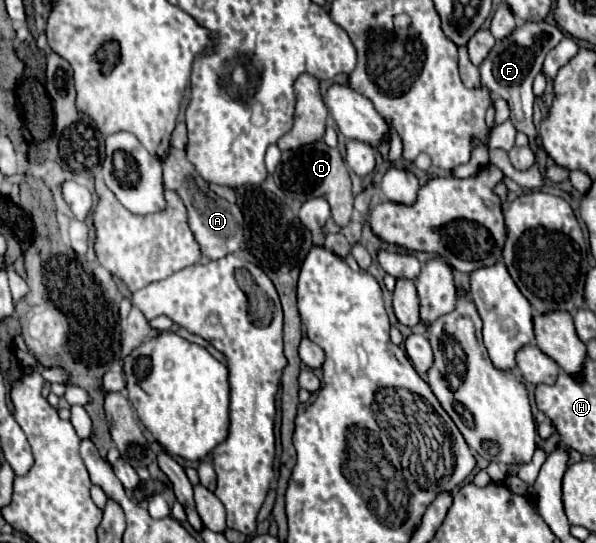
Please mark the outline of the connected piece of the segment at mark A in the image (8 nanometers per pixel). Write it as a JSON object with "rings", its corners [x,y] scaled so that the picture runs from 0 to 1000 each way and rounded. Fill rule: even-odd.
{"rings":[[[289,273],[282,280],[282,287],[272,295],[272,309],[275,309],[279,346],[295,354],[315,387],[315,416],[336,453],[339,471],[346,471],[349,479],[366,479],[366,475],[376,475],[379,468],[396,464],[406,449],[406,409],[409,405],[406,405],[403,383],[396,376],[386,376],[383,368],[362,361],[349,346],[349,335],[339,324],[326,320],[329,309],[315,298],[312,276]]]}

